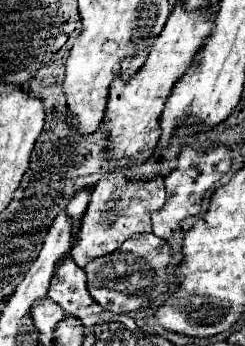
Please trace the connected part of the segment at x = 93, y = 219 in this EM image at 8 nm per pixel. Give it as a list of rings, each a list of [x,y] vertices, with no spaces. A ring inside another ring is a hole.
[[[122,171],[106,173],[104,179],[100,179],[92,189],[88,209],[82,215],[80,231],[74,237],[74,245],[70,249],[70,257],[78,267],[84,269],[92,259],[116,251],[128,237],[136,233],[150,233],[152,231],[150,217],[164,205],[164,201],[166,201],[166,189],[164,189],[164,177],[160,175],[142,181],[142,179],[126,179]]]

